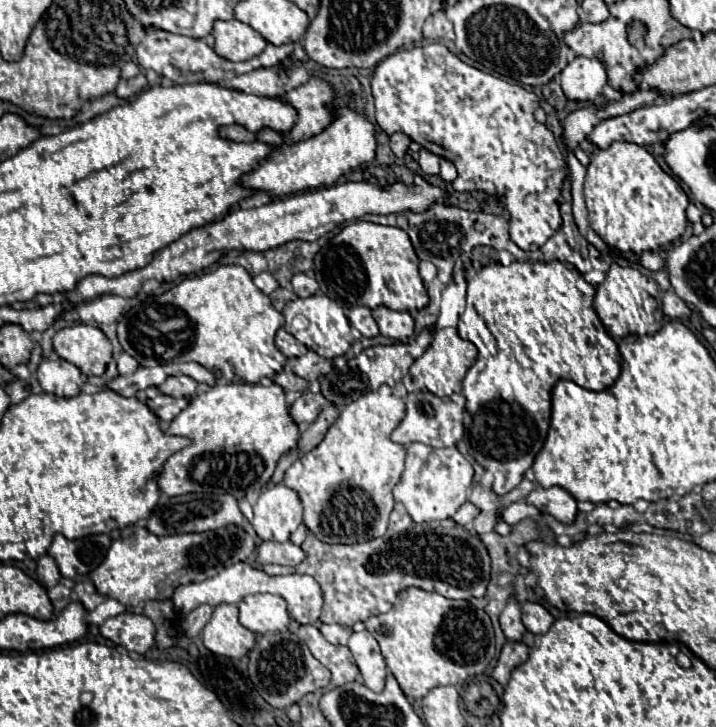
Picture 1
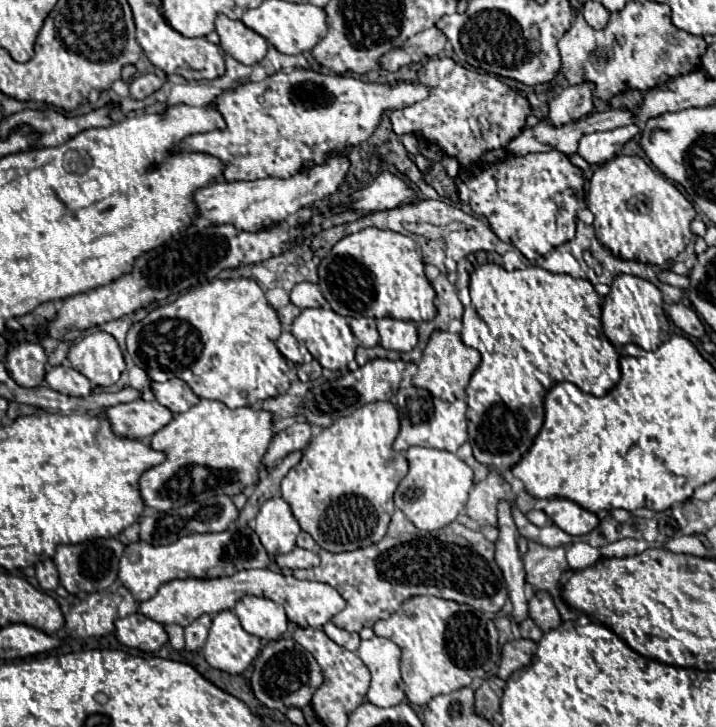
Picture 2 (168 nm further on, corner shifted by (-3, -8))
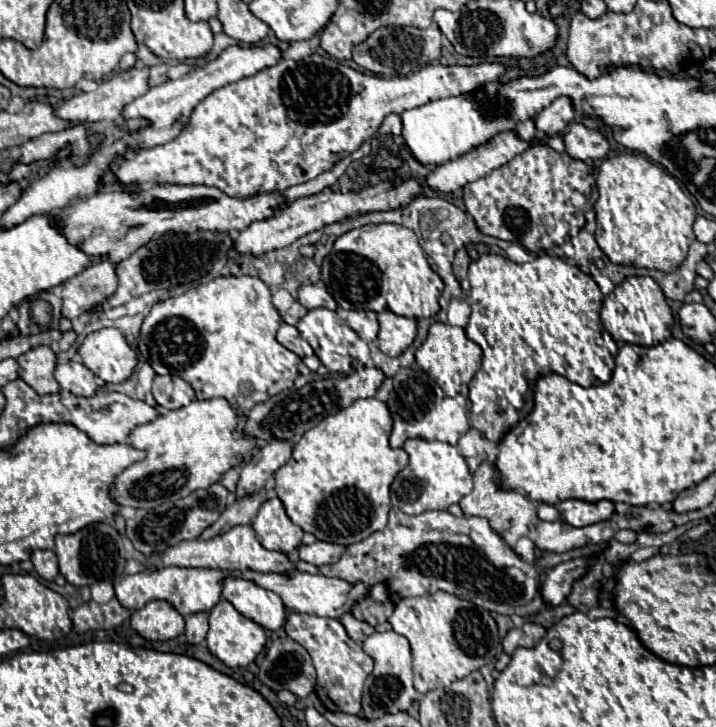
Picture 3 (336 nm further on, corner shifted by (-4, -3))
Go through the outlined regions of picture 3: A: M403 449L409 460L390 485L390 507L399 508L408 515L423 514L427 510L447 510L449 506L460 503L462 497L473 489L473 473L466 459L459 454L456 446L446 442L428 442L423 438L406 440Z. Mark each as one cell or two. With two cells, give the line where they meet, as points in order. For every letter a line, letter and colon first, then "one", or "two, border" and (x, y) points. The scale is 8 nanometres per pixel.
A: one

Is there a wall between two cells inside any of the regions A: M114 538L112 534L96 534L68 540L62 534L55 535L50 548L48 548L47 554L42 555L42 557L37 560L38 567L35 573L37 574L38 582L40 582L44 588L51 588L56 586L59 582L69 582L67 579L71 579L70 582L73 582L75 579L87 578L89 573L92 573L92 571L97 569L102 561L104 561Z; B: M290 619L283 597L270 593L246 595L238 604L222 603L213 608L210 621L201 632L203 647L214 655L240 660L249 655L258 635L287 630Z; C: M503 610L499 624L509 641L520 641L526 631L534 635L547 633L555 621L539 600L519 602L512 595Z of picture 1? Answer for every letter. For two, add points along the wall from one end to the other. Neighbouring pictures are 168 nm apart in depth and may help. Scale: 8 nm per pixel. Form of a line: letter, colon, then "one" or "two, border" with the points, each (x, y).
A: two, border (46, 554), (56, 563), (62, 580)
B: two, border (237, 604), (239, 621), (257, 635)
C: two, border (520, 602), (521, 622), (527, 630)

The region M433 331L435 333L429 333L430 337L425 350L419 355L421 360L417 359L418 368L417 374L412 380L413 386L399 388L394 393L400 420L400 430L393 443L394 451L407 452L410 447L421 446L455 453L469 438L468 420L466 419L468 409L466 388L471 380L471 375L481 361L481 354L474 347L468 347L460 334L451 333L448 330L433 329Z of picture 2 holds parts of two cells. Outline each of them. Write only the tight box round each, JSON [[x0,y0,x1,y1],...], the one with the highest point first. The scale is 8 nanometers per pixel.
[[413,329,481,402],[393,386,468,453]]

